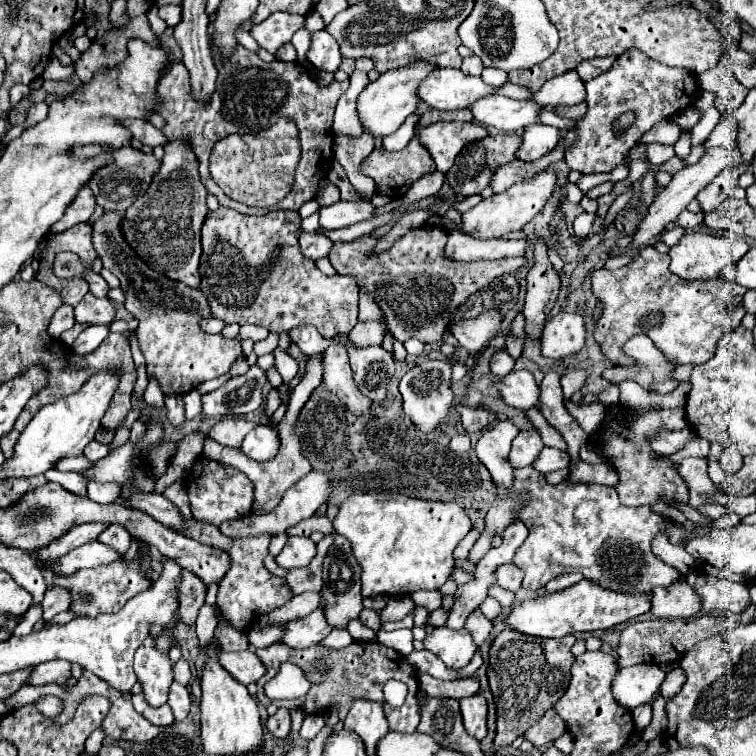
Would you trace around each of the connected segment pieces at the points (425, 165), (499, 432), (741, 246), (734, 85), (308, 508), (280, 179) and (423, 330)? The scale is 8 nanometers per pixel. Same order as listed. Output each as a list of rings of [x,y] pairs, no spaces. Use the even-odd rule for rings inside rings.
[[[412,138],[410,146],[402,152],[384,152],[384,148],[376,148],[362,164],[362,174],[378,184],[378,194],[394,198],[404,198],[418,178],[434,170],[434,160],[418,138]],[[406,182],[410,182],[410,186],[404,186]]]
[[[510,420],[498,422],[492,428],[488,428],[476,444],[476,456],[490,470],[492,480],[498,488],[512,486],[516,468],[510,464],[508,452],[510,452],[510,444],[518,436],[518,432],[520,430]]]
[[[686,232],[678,244],[670,248],[670,270],[686,280],[708,280],[720,274],[720,270],[728,264],[738,262],[746,252],[748,244],[742,238],[718,238],[712,234],[700,234],[700,232]]]
[[[724,50],[724,56],[722,56],[720,62],[716,64],[716,68],[712,68],[712,70],[708,70],[708,72],[704,72],[704,74],[698,76],[700,86],[702,86],[704,90],[710,90],[710,92],[716,94],[714,104],[716,104],[716,108],[718,108],[720,112],[736,110],[736,108],[744,102],[744,98],[746,98],[746,94],[748,94],[748,90],[746,90],[746,88],[736,80],[736,76],[732,74],[730,64],[732,64],[732,62],[730,62],[730,56],[728,56],[728,52]]]
[[[310,472],[308,476],[304,476],[302,480],[298,480],[284,494],[284,498],[280,500],[280,504],[272,512],[268,512],[268,514],[250,514],[250,516],[238,518],[238,520],[224,522],[224,524],[220,524],[220,532],[224,536],[228,536],[228,538],[244,538],[244,536],[260,536],[260,534],[274,536],[274,534],[286,532],[290,526],[298,524],[300,520],[310,518],[318,510],[318,506],[328,500],[328,494],[332,490],[330,488],[330,480],[332,480],[332,474],[328,474],[328,472]]]
[[[278,120],[272,128],[254,136],[232,134],[218,140],[210,156],[210,174],[214,182],[234,200],[268,208],[278,204],[292,188],[292,176],[301,156],[301,147],[296,124],[292,120]]]
[[[420,226],[408,230],[388,250],[374,252],[374,246],[382,236],[366,234],[354,242],[334,242],[328,258],[338,274],[354,276],[358,286],[376,300],[386,316],[388,330],[396,340],[406,342],[408,338],[418,338],[420,342],[436,342],[444,338],[448,324],[474,292],[490,286],[498,276],[514,274],[528,262],[526,256],[472,262],[448,260],[444,256],[446,238],[448,232],[444,228]]]

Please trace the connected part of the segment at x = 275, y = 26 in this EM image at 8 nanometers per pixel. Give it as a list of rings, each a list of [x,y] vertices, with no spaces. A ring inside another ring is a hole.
[[[274,12],[268,16],[264,22],[254,24],[250,28],[252,38],[260,44],[260,48],[276,54],[276,50],[290,42],[296,30],[304,26],[304,16],[298,14],[288,14],[288,12]]]

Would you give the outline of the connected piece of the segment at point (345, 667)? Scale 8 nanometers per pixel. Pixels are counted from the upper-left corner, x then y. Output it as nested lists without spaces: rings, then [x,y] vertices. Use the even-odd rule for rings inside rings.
[[[276,642],[276,644],[270,644],[268,648],[258,648],[256,656],[268,668],[266,676],[256,682],[258,684],[258,694],[256,696],[258,696],[260,704],[264,704],[266,708],[272,704],[272,700],[264,694],[264,684],[278,674],[280,664],[292,662],[304,672],[304,676],[308,678],[312,688],[308,690],[306,696],[302,696],[298,700],[290,700],[290,702],[274,702],[276,706],[298,708],[298,710],[304,710],[306,714],[326,714],[326,710],[338,708],[338,718],[344,720],[344,716],[348,714],[348,710],[352,706],[352,700],[364,698],[364,700],[374,700],[374,702],[384,704],[384,696],[382,696],[384,684],[388,680],[402,680],[408,686],[408,696],[406,696],[404,708],[390,708],[390,706],[386,708],[384,706],[384,714],[386,714],[386,720],[390,724],[390,730],[404,732],[404,734],[416,732],[416,726],[420,722],[418,720],[420,714],[418,714],[418,702],[416,702],[418,680],[416,680],[414,666],[406,660],[406,656],[400,656],[392,648],[386,648],[384,644],[378,644],[378,642],[352,642],[346,648],[334,650],[334,648],[326,648],[322,644],[314,644],[314,646],[308,646],[308,648],[288,648],[282,642]]]

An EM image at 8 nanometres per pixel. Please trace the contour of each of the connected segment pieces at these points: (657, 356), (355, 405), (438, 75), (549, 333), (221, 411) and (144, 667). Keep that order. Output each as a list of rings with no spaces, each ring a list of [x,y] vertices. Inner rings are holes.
[[[634,336],[626,342],[624,352],[636,360],[634,366],[614,366],[602,373],[609,383],[618,384],[624,380],[633,380],[644,389],[653,389],[657,394],[672,392],[678,382],[670,376],[674,372],[676,364],[668,364],[664,360],[664,354],[652,344],[646,336]]]
[[[334,344],[324,352],[324,386],[334,392],[354,416],[370,416],[370,400],[358,392],[352,368],[348,364],[348,350],[344,344]]]
[[[436,68],[422,84],[420,98],[436,110],[472,108],[484,96],[498,94],[500,88],[488,86],[480,76],[468,76],[460,68]]]
[[[560,312],[552,316],[542,332],[542,354],[552,360],[564,360],[578,354],[586,344],[586,322],[582,314]]]
[[[250,366],[246,374],[232,376],[218,390],[202,396],[204,416],[244,416],[264,404],[266,372],[260,366]]]
[[[148,636],[134,654],[134,672],[142,684],[142,694],[154,708],[168,702],[168,688],[172,684],[172,664],[166,654],[154,648],[154,638]]]

